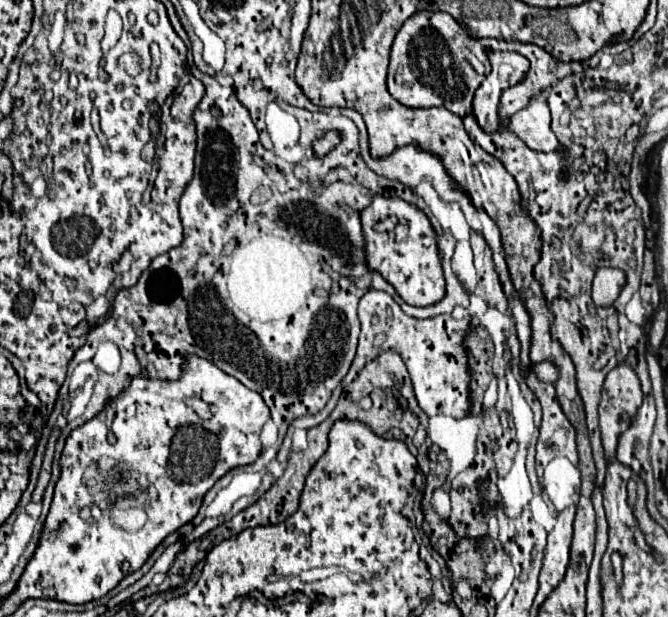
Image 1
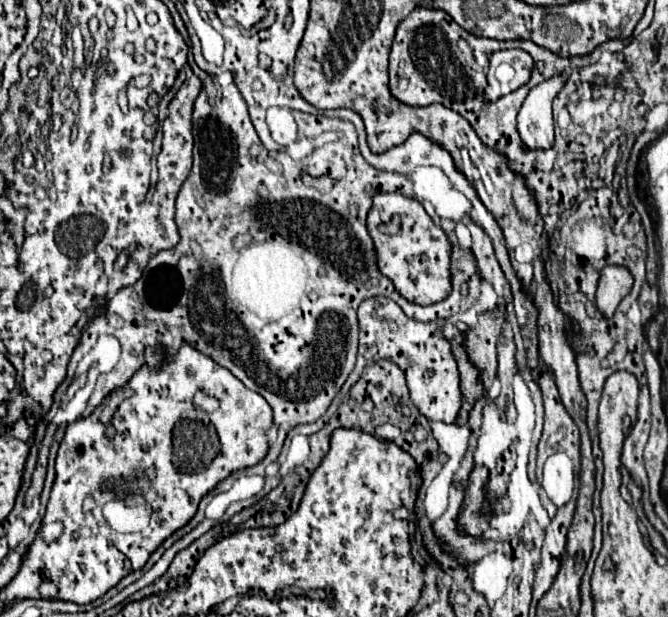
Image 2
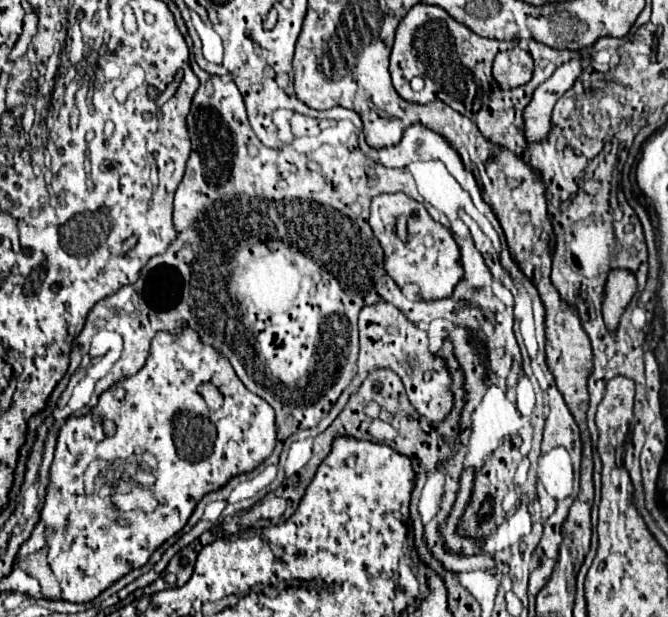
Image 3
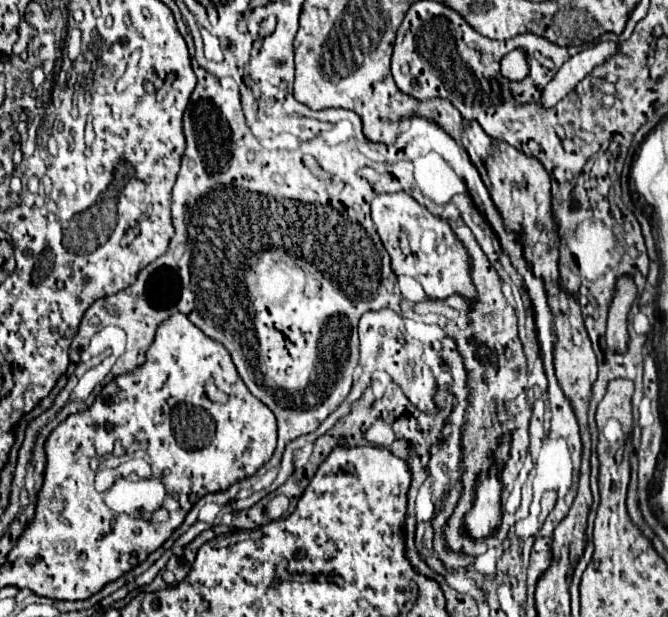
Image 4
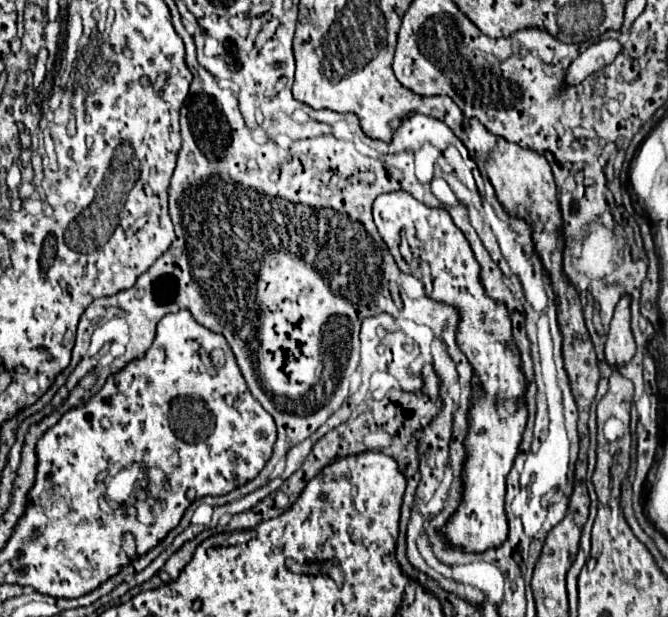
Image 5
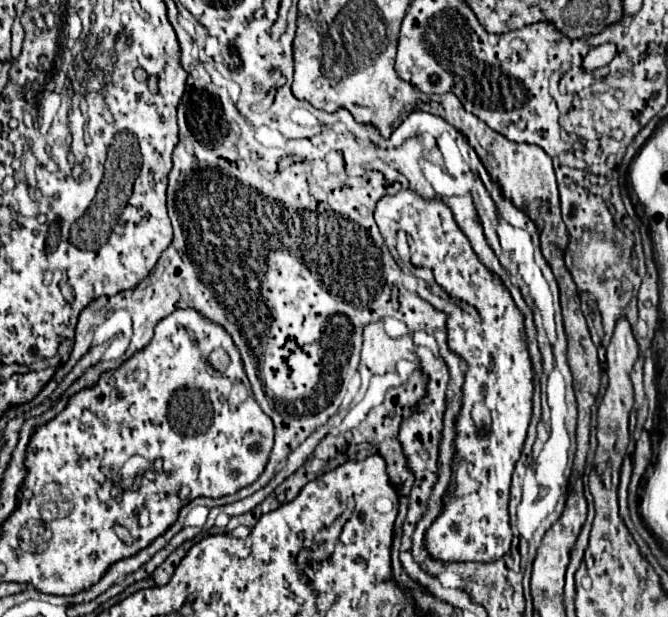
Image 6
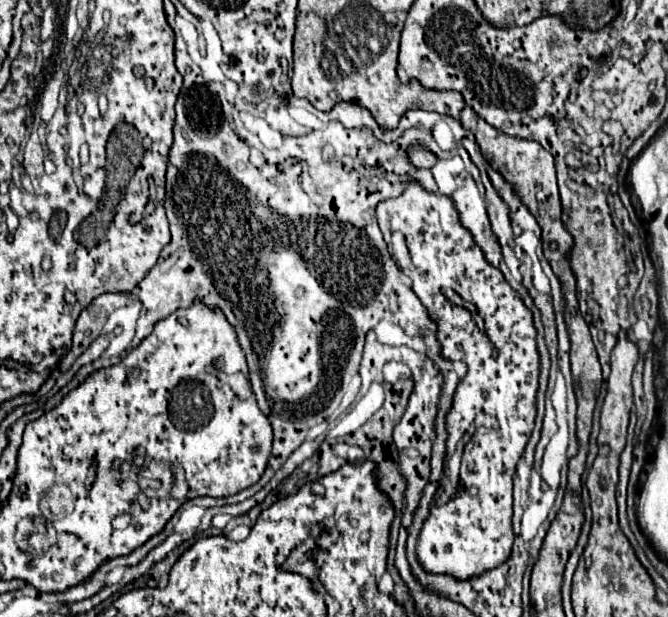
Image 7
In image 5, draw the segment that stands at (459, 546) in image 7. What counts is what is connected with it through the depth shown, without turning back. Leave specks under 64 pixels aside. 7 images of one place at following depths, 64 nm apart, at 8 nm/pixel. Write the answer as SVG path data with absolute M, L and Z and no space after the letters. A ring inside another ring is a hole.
M398 190L390 194L380 194L374 200L372 214L376 216L378 232L392 252L398 268L402 272L418 272L420 266L428 264L432 282L430 288L426 288L428 298L452 304L460 310L458 346L474 366L472 384L476 404L470 410L470 432L464 442L468 448L464 500L444 532L452 544L462 546L468 552L484 552L488 548L500 546L508 536L504 512L506 476L512 468L526 426L526 410L520 404L520 396L524 392L524 376L520 372L520 358L510 344L510 318L504 306L492 302L486 296L478 278L480 266L470 250L470 244L454 226L446 210L428 208L412 198L408 192ZM402 230L406 230L406 238L414 254L412 264L408 264L398 250Z

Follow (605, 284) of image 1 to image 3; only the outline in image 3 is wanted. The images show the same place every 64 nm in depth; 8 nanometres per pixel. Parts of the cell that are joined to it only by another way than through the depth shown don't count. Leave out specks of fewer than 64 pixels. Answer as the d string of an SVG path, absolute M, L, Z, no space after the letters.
M616 268L608 274L604 286L602 316L609 330L615 331L618 328L622 310L628 306L634 292L636 292L636 278L632 272Z

